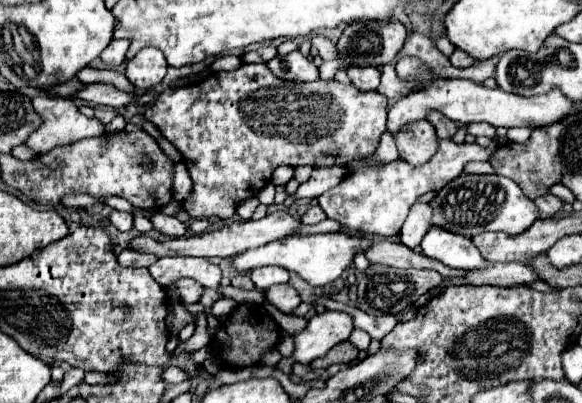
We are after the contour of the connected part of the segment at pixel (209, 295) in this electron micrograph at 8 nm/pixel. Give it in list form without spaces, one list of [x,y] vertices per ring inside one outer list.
[[[206,288],[206,290],[204,290],[204,294],[202,294],[202,298],[198,300],[198,304],[200,304],[200,306],[204,306],[204,308],[212,308],[212,304],[214,304],[216,300],[220,300],[220,298],[222,298],[222,294],[220,294],[218,290]]]

